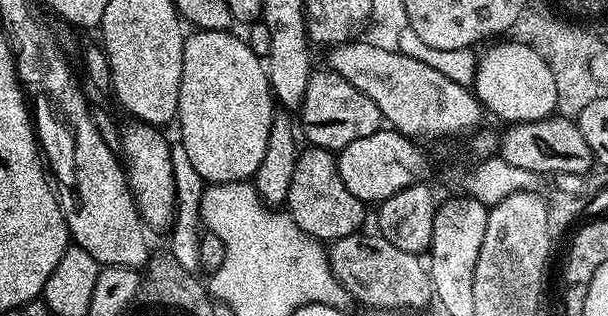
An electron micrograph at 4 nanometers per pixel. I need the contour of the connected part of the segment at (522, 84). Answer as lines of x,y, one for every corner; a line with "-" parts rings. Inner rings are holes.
497,41
492,44
492,46
494,45
494,47
491,48
490,51
487,52
481,60
478,61
477,72
475,72
473,75
473,83
471,82
471,87
476,94
478,101
481,102
482,108
484,108
484,110
488,112
488,114
490,111
491,114
498,115
498,117
501,119
506,119
504,122
509,125
515,123
534,123
535,121
539,121
540,119
550,118
550,116
552,116
554,112
557,111
557,93
555,77
552,76
552,69
548,61
546,61
545,57
541,56
535,48
529,47
527,44
519,43
516,41
508,41
509,43
501,42
505,41

